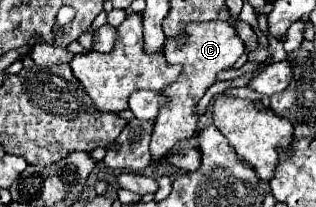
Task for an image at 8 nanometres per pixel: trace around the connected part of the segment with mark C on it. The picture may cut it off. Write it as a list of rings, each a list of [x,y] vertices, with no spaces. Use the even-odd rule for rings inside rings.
[[[210,21],[210,23],[192,23],[188,29],[184,29],[182,39],[166,41],[164,57],[168,65],[180,65],[182,73],[180,77],[166,89],[166,97],[170,99],[170,105],[164,107],[158,113],[158,119],[154,121],[152,141],[150,141],[150,153],[152,161],[158,163],[162,157],[180,141],[188,141],[198,133],[198,115],[196,107],[206,89],[216,83],[218,75],[230,67],[244,55],[244,43],[234,33],[234,27],[230,23],[222,21]]]

